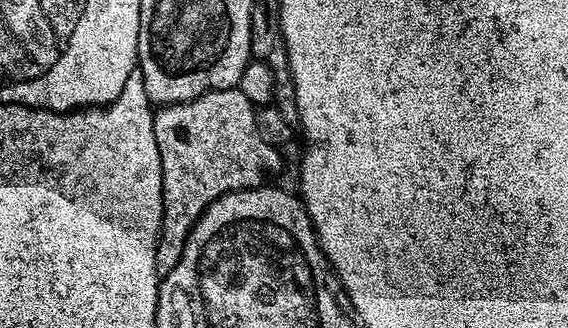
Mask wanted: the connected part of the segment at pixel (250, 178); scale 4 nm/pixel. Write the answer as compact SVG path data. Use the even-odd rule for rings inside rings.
M242 89L210 90L188 102L160 106L154 111L155 123L153 136L158 134L203 134L203 150L205 150L205 202L199 208L197 216L161 216L161 228L157 240L157 272L159 275L173 272L177 268L177 260L181 260L181 252L187 243L189 232L197 224L199 217L209 208L209 204L216 202L234 190L256 190L258 186L268 181L267 174L275 174L279 170L280 151L269 141L261 136L258 127L258 113L256 107L251 107L251 102L242 94Z

